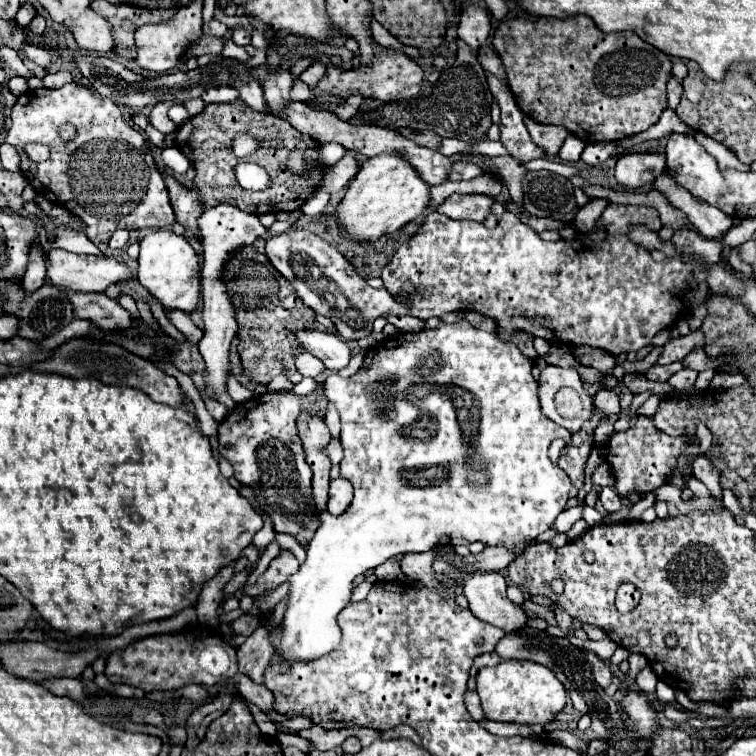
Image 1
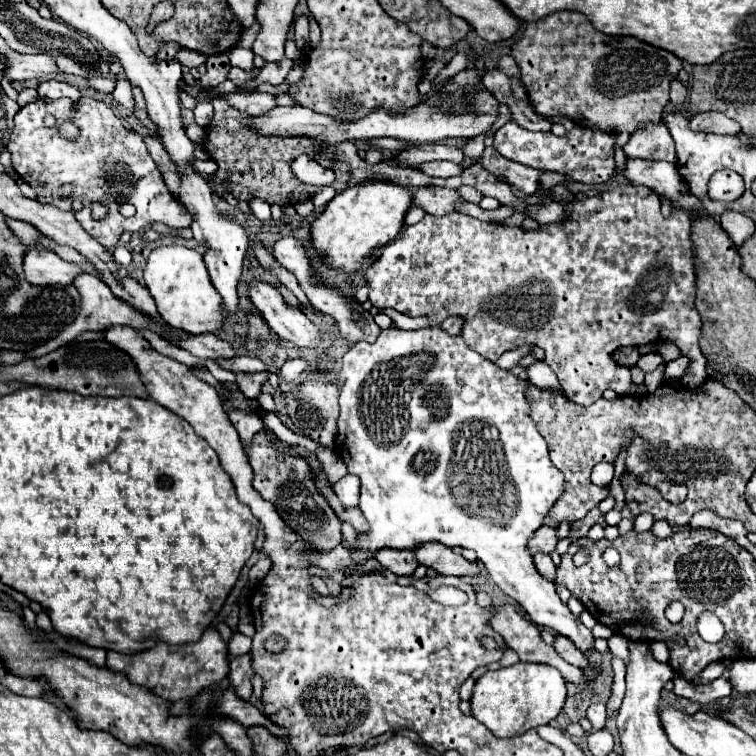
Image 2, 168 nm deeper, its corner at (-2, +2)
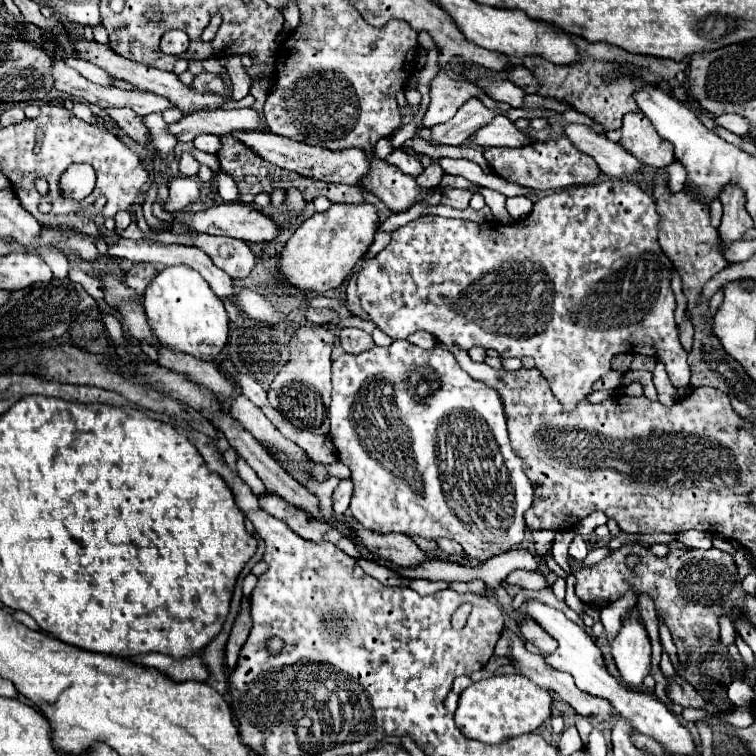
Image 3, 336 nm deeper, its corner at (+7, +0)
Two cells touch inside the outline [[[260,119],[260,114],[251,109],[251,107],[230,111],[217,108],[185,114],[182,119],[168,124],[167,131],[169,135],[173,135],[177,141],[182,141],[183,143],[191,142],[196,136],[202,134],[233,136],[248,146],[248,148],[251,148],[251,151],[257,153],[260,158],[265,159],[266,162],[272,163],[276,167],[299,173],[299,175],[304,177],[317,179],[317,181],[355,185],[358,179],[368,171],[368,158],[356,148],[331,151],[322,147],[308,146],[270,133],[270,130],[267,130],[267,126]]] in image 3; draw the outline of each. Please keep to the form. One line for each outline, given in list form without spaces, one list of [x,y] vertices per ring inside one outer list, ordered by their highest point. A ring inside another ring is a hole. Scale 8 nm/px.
[[[251,107],[230,111],[217,108],[185,114],[182,119],[168,124],[167,131],[177,141],[188,143],[202,134],[229,136],[235,130],[266,131],[267,126],[260,119],[260,114]]]
[[[235,130],[229,133],[241,143],[251,148],[251,151],[257,153],[268,163],[276,167],[281,167],[294,173],[299,173],[304,177],[317,179],[328,183],[343,183],[345,185],[355,185],[360,177],[368,171],[368,158],[356,148],[351,150],[331,151],[322,147],[308,146],[292,139],[270,133],[270,130]]]

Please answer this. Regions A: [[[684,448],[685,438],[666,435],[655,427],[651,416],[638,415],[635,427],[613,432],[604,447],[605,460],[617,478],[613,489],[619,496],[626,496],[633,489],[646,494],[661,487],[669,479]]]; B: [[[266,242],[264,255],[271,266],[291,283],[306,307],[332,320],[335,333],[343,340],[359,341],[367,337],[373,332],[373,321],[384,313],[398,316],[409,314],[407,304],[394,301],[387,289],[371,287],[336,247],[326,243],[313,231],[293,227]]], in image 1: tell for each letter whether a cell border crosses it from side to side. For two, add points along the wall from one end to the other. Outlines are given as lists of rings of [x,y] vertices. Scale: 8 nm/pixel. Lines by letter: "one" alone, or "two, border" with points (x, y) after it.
A: one
B: one

